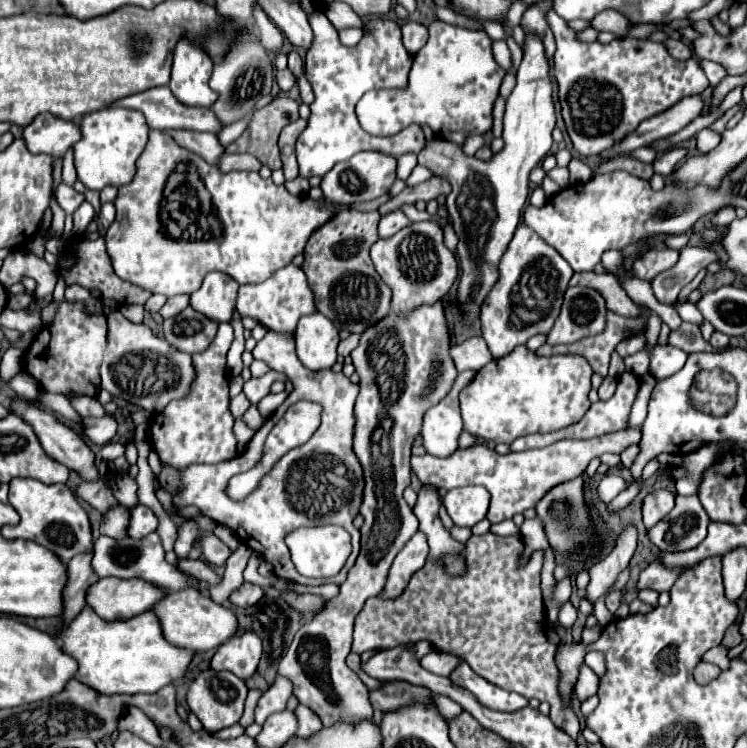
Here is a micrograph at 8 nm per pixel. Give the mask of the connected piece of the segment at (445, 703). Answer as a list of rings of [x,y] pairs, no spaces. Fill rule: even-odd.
[[[434,696],[434,700],[436,700],[436,704],[438,704],[438,708],[440,708],[442,716],[446,716],[446,718],[456,718],[456,714],[460,714],[460,712],[462,712],[462,706],[460,706],[460,704],[456,704],[456,702],[454,702],[454,700],[450,700],[450,698]]]

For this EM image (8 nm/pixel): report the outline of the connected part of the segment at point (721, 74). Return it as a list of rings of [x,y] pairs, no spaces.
[[[702,60],[702,62],[700,62],[700,66],[702,66],[702,70],[706,72],[706,76],[708,76],[708,80],[710,80],[710,84],[712,84],[712,86],[720,84],[720,80],[722,80],[722,78],[726,78],[726,68],[724,68],[724,66],[720,66],[720,64],[716,64],[716,62]]]

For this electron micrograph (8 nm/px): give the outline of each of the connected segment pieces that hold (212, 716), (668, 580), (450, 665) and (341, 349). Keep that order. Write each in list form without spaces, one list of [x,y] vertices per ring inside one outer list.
[[[206,670],[206,672],[200,672],[196,676],[196,680],[192,682],[192,686],[188,688],[188,694],[186,694],[186,702],[188,702],[188,708],[198,716],[198,720],[202,722],[204,730],[208,732],[216,732],[216,730],[222,730],[226,726],[232,726],[240,720],[242,716],[242,710],[244,710],[244,700],[246,700],[246,684],[236,678],[234,674],[230,672],[212,672],[212,670]]]
[[[652,562],[646,570],[640,572],[638,590],[650,588],[650,590],[656,590],[656,592],[666,592],[666,590],[672,588],[676,578],[678,578],[676,570],[668,570],[660,562]]]
[[[432,650],[428,656],[424,656],[424,658],[420,660],[420,664],[422,664],[426,670],[430,670],[430,672],[434,672],[434,674],[442,674],[442,676],[448,676],[448,674],[456,668],[458,662],[460,662],[458,656],[448,654],[448,652],[438,652],[438,650]]]
[[[350,334],[346,340],[340,340],[340,344],[338,344],[338,354],[346,358],[346,356],[348,356],[348,354],[350,354],[350,352],[356,348],[358,338],[360,338],[358,334]]]

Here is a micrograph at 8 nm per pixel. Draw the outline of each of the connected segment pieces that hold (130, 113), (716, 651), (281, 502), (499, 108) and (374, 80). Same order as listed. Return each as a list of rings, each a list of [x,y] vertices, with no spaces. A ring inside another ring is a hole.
[[[110,106],[104,110],[90,112],[80,118],[80,142],[72,146],[78,180],[90,190],[102,190],[104,186],[124,186],[136,172],[136,160],[144,152],[150,128],[146,126],[144,114],[138,110]]]
[[[722,646],[710,648],[710,650],[702,656],[702,660],[716,664],[722,671],[728,669],[730,666],[730,660],[726,658],[726,648],[722,648]]]
[[[268,332],[252,350],[254,358],[266,360],[272,370],[284,372],[292,384],[294,390],[288,394],[284,404],[266,420],[266,424],[254,434],[250,440],[248,448],[244,454],[236,456],[234,460],[220,462],[220,464],[192,464],[186,470],[178,472],[178,476],[168,470],[162,464],[162,472],[158,476],[160,484],[164,490],[168,490],[176,502],[176,506],[198,506],[208,518],[230,526],[242,542],[258,550],[264,560],[268,560],[274,568],[274,574],[284,580],[292,580],[304,586],[318,586],[318,580],[304,578],[296,572],[292,566],[288,546],[284,538],[292,532],[298,530],[300,526],[324,526],[324,524],[336,524],[348,530],[352,536],[352,554],[342,568],[338,576],[332,578],[334,584],[344,582],[348,570],[352,570],[358,552],[360,552],[360,532],[354,528],[352,520],[360,512],[360,502],[364,496],[364,474],[362,466],[352,450],[352,432],[354,432],[354,400],[358,396],[358,384],[352,384],[342,372],[332,372],[332,370],[308,370],[302,366],[302,362],[296,358],[294,350],[294,336],[292,334],[276,334]],[[298,400],[310,400],[318,402],[322,406],[322,424],[314,432],[314,436],[298,446],[292,448],[288,454],[284,454],[276,466],[272,468],[270,474],[264,476],[262,486],[250,494],[244,502],[232,502],[224,494],[224,486],[234,474],[246,472],[250,466],[254,466],[260,460],[262,454],[262,444],[274,424],[284,416],[284,412]]]
[[[498,96],[494,102],[494,136],[498,138],[502,134],[502,116],[504,116],[504,98]]]
[[[316,10],[310,16],[310,26],[314,30],[312,46],[308,48],[304,70],[306,78],[314,90],[314,102],[310,104],[310,118],[306,130],[298,136],[296,158],[300,166],[300,176],[324,176],[336,162],[344,162],[358,152],[372,150],[400,158],[402,154],[418,154],[424,148],[424,132],[420,126],[408,126],[396,136],[376,138],[366,134],[354,114],[358,94],[378,88],[398,88],[404,84],[404,76],[410,72],[412,54],[402,44],[400,24],[390,18],[374,18],[364,22],[364,36],[354,48],[346,48],[338,40],[336,28],[330,24],[322,10]]]

